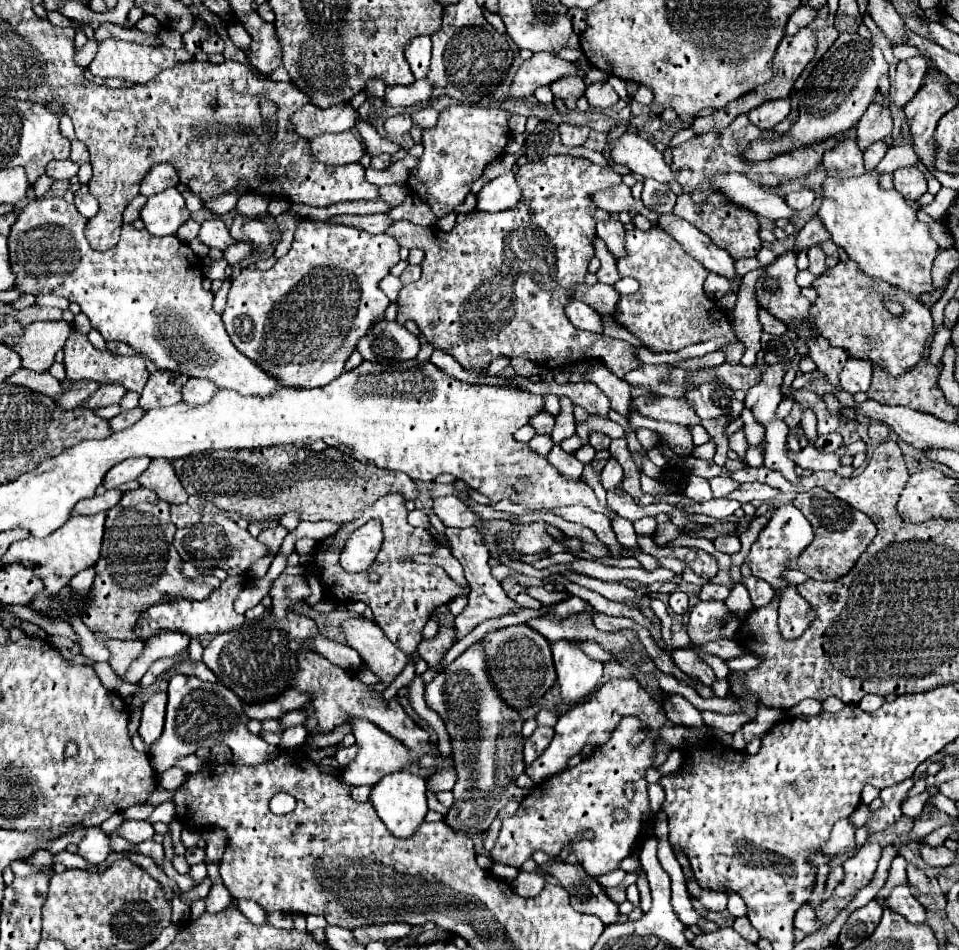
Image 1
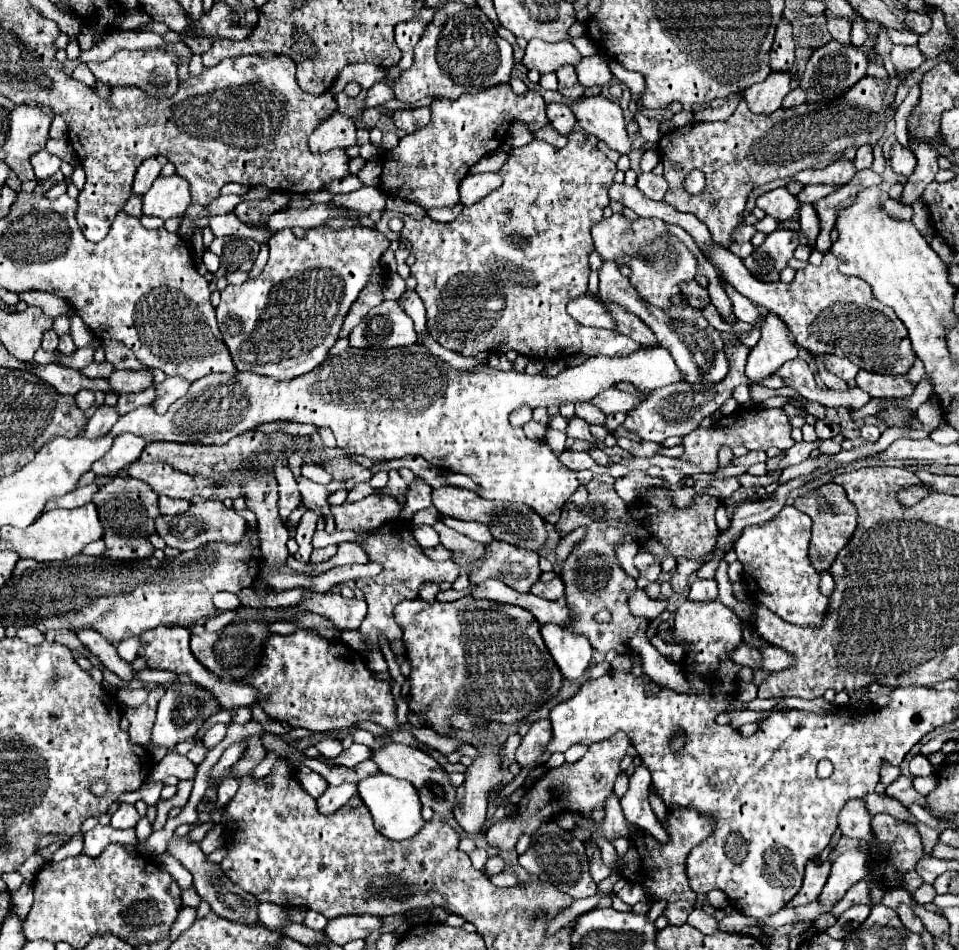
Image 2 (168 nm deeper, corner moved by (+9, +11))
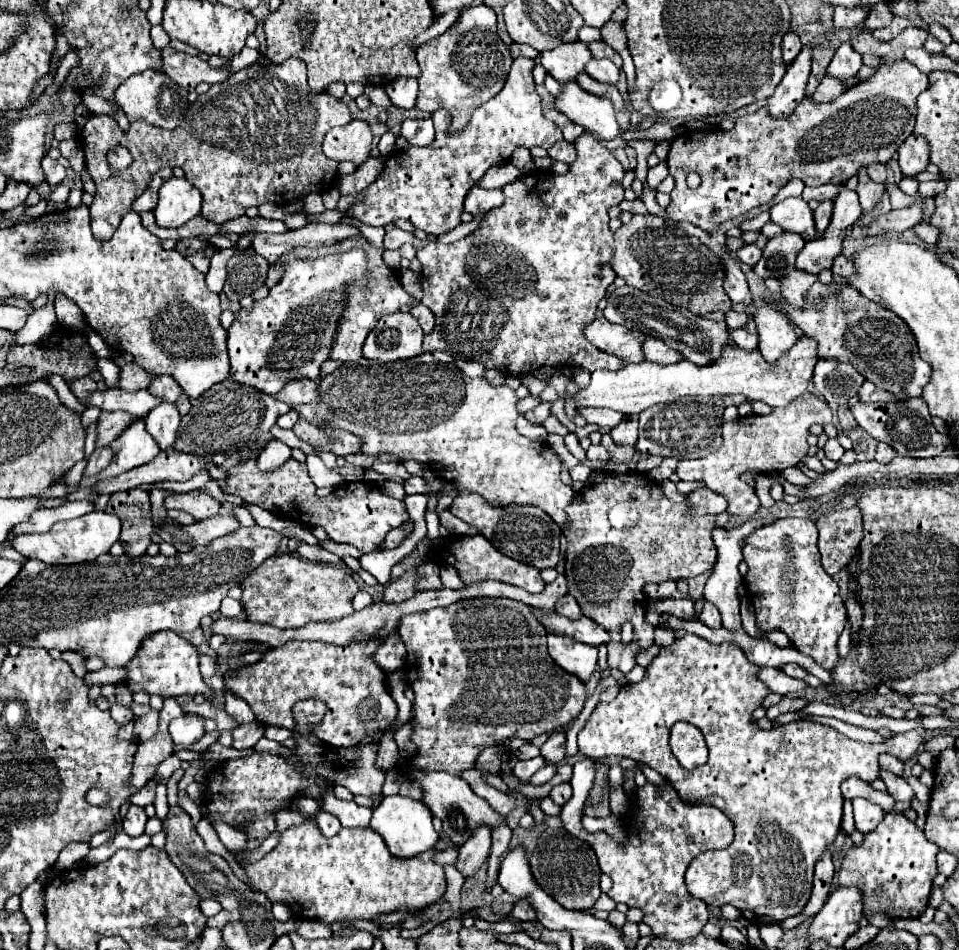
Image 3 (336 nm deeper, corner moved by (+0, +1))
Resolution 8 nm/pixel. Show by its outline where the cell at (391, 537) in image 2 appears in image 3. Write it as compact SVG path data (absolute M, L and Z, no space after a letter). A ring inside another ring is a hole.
M407 571L403 573L399 579L395 579L393 583L387 585L385 589L385 597L383 601L387 603L397 603L397 601L403 601L403 599L409 599L411 595L415 595L415 571Z

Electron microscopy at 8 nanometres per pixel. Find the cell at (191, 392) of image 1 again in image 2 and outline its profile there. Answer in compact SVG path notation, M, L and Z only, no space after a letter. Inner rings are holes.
M166 377L162 383L156 383L156 401L154 401L154 407L158 413L166 413L168 407L182 395L186 395L190 383L182 377Z

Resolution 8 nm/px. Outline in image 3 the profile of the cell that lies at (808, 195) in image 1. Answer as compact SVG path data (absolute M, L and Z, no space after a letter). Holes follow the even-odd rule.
M821 185L821 187L805 187L803 189L803 199L805 201L811 201L811 199L817 199L817 201L825 201L825 199L835 199L835 195L839 193L839 187L841 185Z

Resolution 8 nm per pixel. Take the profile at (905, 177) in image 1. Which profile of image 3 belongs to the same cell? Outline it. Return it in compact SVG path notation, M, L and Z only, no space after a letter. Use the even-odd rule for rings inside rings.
M911 135L901 147L899 147L899 167L903 175L917 175L925 171L929 163L929 147L927 141L921 135Z

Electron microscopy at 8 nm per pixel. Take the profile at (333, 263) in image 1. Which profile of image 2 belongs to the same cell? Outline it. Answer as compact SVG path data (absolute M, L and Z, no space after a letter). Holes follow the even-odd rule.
M314 227L308 229L306 237L294 237L292 229L276 231L270 241L270 259L264 271L240 285L226 285L222 301L216 307L218 325L228 345L228 351L238 371L252 371L274 379L294 379L316 369L338 341L344 317L360 291L368 285L374 267L378 265L390 241L376 229L354 227L354 229L330 229Z

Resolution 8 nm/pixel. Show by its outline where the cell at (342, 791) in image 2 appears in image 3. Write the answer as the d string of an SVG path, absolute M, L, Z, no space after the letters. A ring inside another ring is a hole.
M319 811L317 813L317 825L319 825L319 831L325 835L325 837L333 837L341 831L341 823L335 815L331 813L325 813L325 811Z

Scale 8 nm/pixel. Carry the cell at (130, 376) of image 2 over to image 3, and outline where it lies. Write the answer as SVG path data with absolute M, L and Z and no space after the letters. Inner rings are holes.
M159 375L151 383L149 393L157 395L157 397L163 397L163 399L167 399L171 403L179 403L181 401L181 395L183 395L183 389L175 383L175 379L171 379L167 375Z

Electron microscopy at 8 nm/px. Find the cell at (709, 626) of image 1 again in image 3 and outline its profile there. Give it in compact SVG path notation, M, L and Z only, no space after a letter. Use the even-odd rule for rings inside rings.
M685 633L685 637L659 651L639 683L623 685L615 701L599 703L579 733L579 751L585 757L599 759L617 755L641 761L661 773L683 801L713 805L731 819L735 825L733 843L727 849L717 851L717 855L697 855L687 867L685 883L693 897L703 899L713 907L729 903L741 911L743 919L759 927L799 915L807 905L813 887L813 867L841 829L841 781L855 775L871 783L879 779L877 757L881 753L891 753L901 761L907 761L927 739L925 729L915 729L889 737L885 743L859 743L833 727L807 719L765 731L759 729L752 713L769 693L765 684L759 683L759 667L749 663L737 645L713 645L693 633ZM675 721L687 721L701 729L709 747L709 759L705 765L691 771L679 765L669 747L669 731Z

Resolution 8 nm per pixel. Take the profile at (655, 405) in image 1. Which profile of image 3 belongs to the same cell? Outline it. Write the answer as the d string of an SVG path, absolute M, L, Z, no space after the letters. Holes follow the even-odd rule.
M583 407L583 411L577 411L579 415L583 415L587 419L587 423L595 423L599 427L617 427L623 419L623 415L619 411L611 411L611 409L591 409L591 407Z

